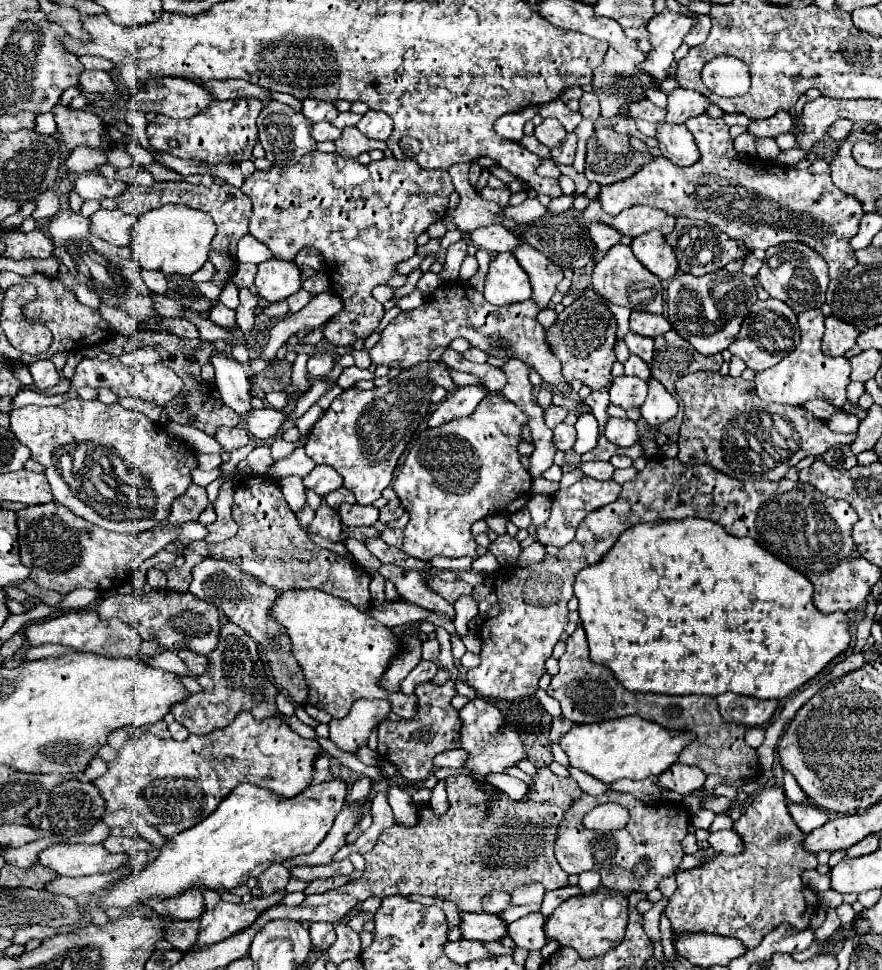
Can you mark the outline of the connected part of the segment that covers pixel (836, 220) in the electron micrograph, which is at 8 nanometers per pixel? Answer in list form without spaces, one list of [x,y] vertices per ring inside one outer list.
[[[700,114],[689,118],[685,125],[700,148],[700,162],[692,168],[676,168],[664,156],[654,158],[636,176],[600,188],[598,200],[604,212],[618,214],[630,206],[646,204],[676,218],[688,216],[714,224],[752,250],[766,250],[784,242],[802,242],[828,262],[830,278],[858,264],[850,238],[858,232],[864,210],[858,200],[844,196],[844,192],[832,184],[828,162],[814,160],[806,170],[784,168],[772,160],[736,152],[734,138],[730,138],[722,118]]]

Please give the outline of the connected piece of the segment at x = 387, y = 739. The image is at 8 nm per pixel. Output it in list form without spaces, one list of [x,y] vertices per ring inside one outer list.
[[[420,684],[416,686],[418,696],[418,712],[414,720],[400,720],[400,722],[382,722],[378,728],[378,754],[386,760],[390,760],[394,766],[398,766],[400,776],[406,782],[422,782],[428,778],[428,774],[434,770],[434,756],[460,748],[460,714],[456,708],[452,708],[452,698],[456,696],[454,684]]]

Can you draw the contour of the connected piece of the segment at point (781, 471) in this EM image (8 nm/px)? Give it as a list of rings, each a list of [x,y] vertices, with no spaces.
[[[694,372],[676,380],[676,394],[684,402],[684,422],[680,426],[680,454],[684,464],[708,464],[738,480],[780,480],[806,456],[822,456],[832,446],[852,446],[856,434],[836,434],[824,422],[808,416],[802,406],[768,404],[756,396],[754,382],[722,376],[720,372]]]

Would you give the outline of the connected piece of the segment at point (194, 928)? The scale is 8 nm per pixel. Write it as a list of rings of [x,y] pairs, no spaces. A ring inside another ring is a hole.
[[[182,920],[182,922],[168,922],[166,926],[166,940],[180,952],[188,950],[198,936],[198,920]]]

